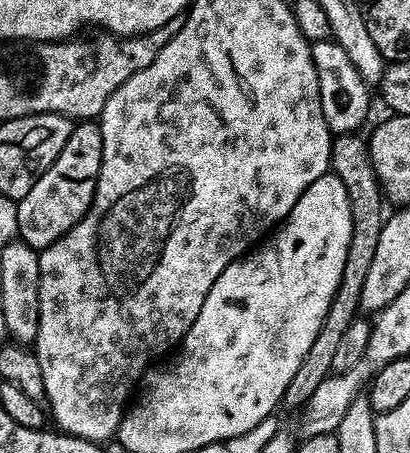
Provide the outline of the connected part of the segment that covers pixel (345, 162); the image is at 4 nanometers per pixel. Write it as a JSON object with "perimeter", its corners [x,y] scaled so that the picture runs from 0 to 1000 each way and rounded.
{"perimeter":[[[822,298],[810,313],[805,371],[824,393],[834,393],[834,411],[844,411],[844,433],[854,437],[859,517],[854,543],[844,556],[844,587],[834,592],[824,640],[805,667],[805,684],[795,684],[795,702],[776,728],[776,746],[766,746],[756,773],[746,773],[746,790],[737,790],[737,808],[727,808],[717,834],[707,834],[707,852],[698,852],[693,863],[690,898],[724,901],[724,905],[739,903],[766,870],[766,861],[776,861],[776,852],[785,852],[785,843],[812,828],[810,801],[815,781],[822,779],[822,762],[829,762],[837,733],[878,689],[883,631],[893,631],[893,605],[902,598],[902,578],[912,572],[912,558],[922,545],[922,521],[932,517],[932,499],[941,483],[941,466],[937,468],[941,435],[937,422],[927,417],[927,397],[917,391],[885,298]]]}

